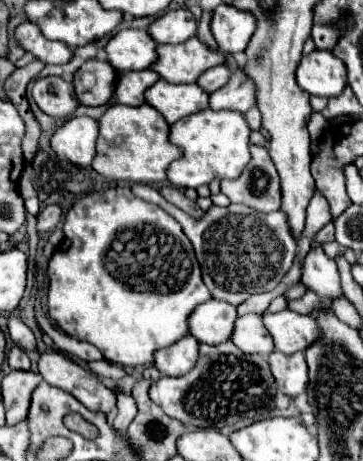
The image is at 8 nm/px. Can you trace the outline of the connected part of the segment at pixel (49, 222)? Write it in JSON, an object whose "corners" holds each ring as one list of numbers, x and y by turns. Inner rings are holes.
{"corners":[[59,204,47,206,37,216,37,230,39,232,51,232,51,230,55,230,59,226,59,222,61,222,61,214,63,214,63,210,61,210]]}

